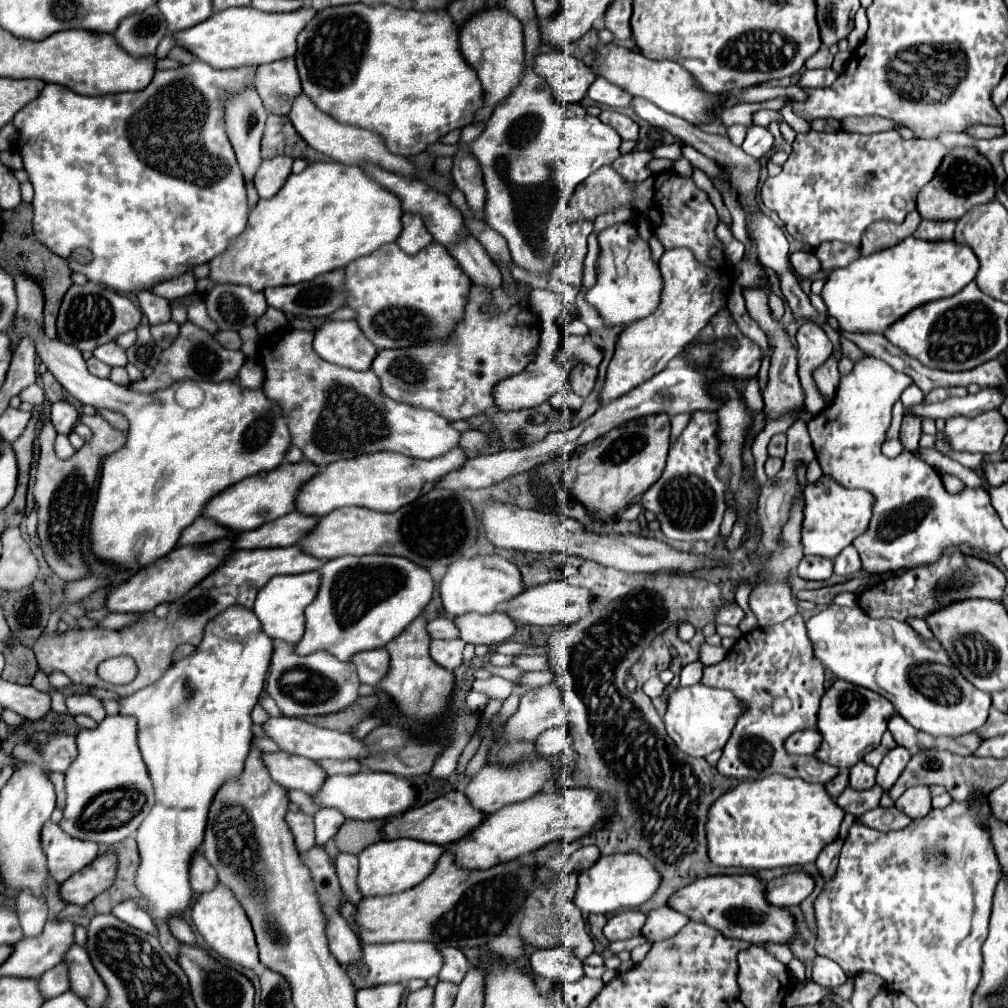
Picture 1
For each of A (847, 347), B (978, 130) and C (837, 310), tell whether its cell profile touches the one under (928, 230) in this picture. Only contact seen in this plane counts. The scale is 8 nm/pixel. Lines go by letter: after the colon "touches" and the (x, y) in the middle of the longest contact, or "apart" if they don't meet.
A: apart
B: apart
C: touches (931, 240)

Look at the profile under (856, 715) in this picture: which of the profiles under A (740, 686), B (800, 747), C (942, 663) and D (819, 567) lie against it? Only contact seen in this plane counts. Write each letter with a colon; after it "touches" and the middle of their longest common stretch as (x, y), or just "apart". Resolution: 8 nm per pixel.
A: touches (826, 761)
B: touches (822, 739)
C: touches (869, 689)
D: apart

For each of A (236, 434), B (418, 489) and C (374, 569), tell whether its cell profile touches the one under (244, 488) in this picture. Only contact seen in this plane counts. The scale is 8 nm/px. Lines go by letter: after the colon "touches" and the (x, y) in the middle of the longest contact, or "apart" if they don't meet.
A: touches (239, 481)
B: touches (302, 486)
C: apart

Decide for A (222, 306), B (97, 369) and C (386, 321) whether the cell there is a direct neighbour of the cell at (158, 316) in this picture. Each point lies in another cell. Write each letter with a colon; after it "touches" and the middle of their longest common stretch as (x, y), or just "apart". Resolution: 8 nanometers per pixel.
A: apart
B: apart
C: apart

